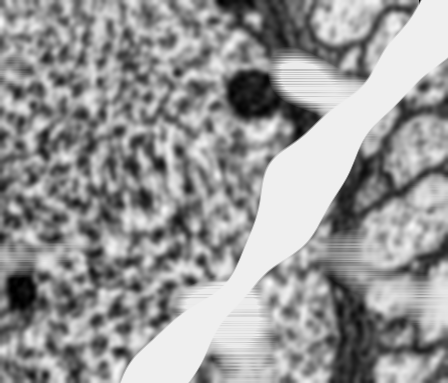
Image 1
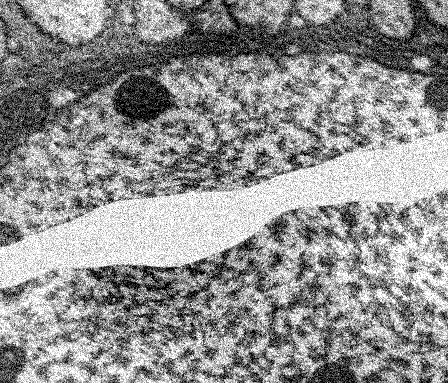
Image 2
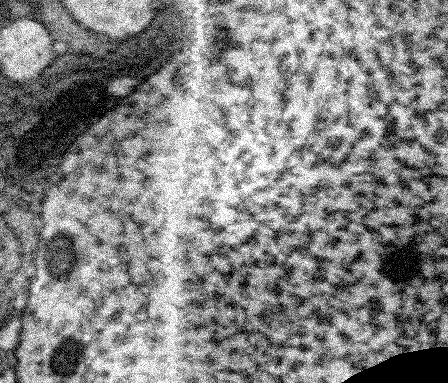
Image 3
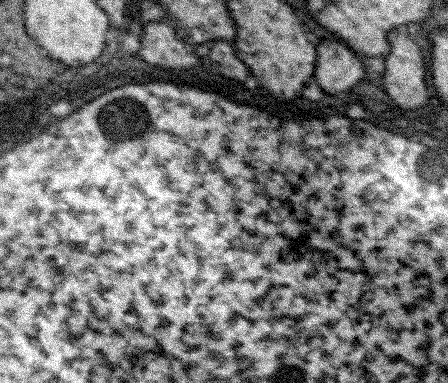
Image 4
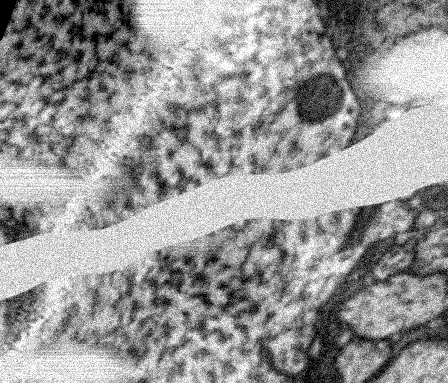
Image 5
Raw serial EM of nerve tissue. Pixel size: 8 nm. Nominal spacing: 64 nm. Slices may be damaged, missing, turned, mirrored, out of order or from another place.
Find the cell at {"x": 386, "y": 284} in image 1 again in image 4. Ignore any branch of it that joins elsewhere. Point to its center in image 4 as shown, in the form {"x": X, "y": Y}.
{"x": 337, "y": 70}

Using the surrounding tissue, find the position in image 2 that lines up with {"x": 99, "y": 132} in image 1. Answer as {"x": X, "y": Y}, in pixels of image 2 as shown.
{"x": 188, "y": 284}

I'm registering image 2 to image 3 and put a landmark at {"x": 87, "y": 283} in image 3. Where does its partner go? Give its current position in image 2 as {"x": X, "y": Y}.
{"x": 33, "y": 307}

